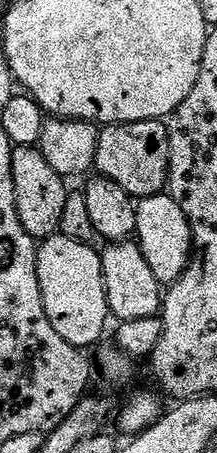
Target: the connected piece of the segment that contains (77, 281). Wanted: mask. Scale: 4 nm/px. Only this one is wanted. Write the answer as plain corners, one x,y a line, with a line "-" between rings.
57,234
43,241
36,250
38,286
42,290
46,318
50,318
50,326
54,326
66,342
81,350
98,343
110,321
100,252
94,249
92,244

